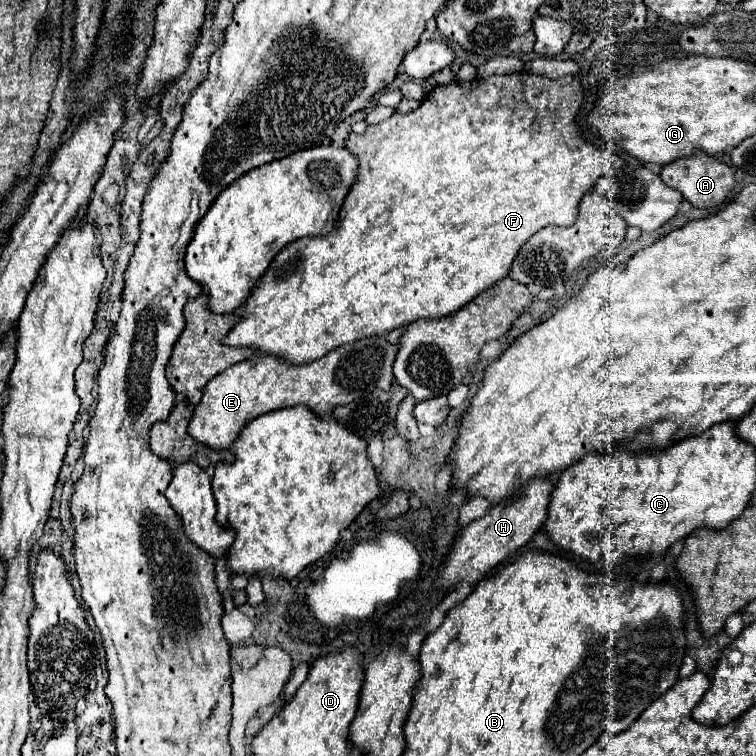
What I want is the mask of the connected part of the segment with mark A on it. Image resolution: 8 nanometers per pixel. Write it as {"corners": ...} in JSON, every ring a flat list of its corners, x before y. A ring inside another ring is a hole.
{"corners":[[695,152,691,156,679,158,671,164,665,164,661,170,661,180,671,186,677,188,685,200,689,200,695,208,715,208,719,204,725,202,725,198,729,196,729,192,735,186,735,168,727,166,725,162,719,162,717,158,705,154,705,152]]}

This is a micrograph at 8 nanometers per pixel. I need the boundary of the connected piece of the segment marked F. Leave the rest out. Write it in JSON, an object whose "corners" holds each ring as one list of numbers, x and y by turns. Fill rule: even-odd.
{"corners":[[513,72,505,76,477,78,473,82,451,82,445,86,435,86,423,98,421,106,411,114,393,114,385,122,369,126,363,136,351,134,347,138,347,148,359,158,361,172,343,202,335,228,327,236,307,236,291,242,285,248,285,252,281,252,271,262,271,266,259,280,257,288,251,292,251,298,243,304,245,312,241,312,241,322,233,328,233,332,225,336,225,344,253,346,269,354,283,356,291,364,305,364,325,356,329,350,345,342,355,342,367,336,379,336,383,332,395,330,397,326,413,324,419,318,441,318,469,304,473,298,477,298,481,292,485,292,509,274,509,268,525,240,529,240,535,232,539,232,545,226,571,226,577,218,581,198,593,190,595,182,603,176,615,177,615,172,627,166,627,162,621,156,615,156,610,150,597,148,581,136,581,128,577,124,577,114,581,106,583,88,577,76,565,76,563,82,563,78,551,80,547,76,533,72]]}

